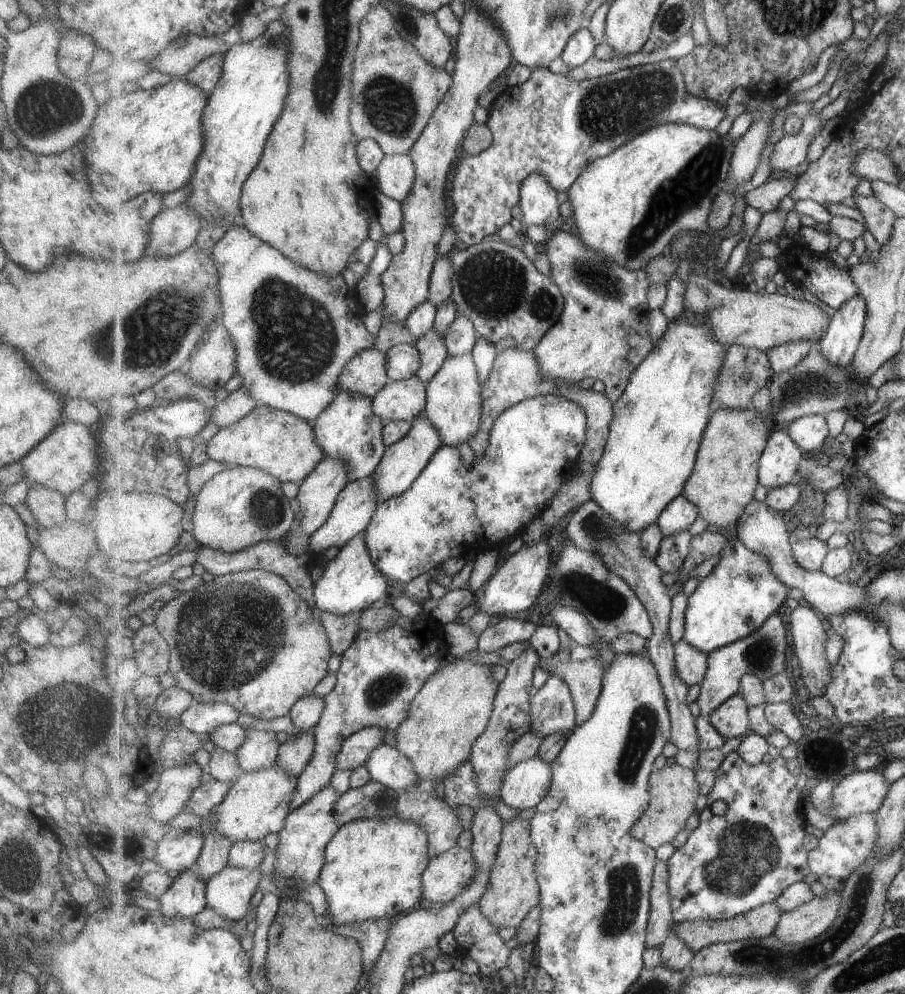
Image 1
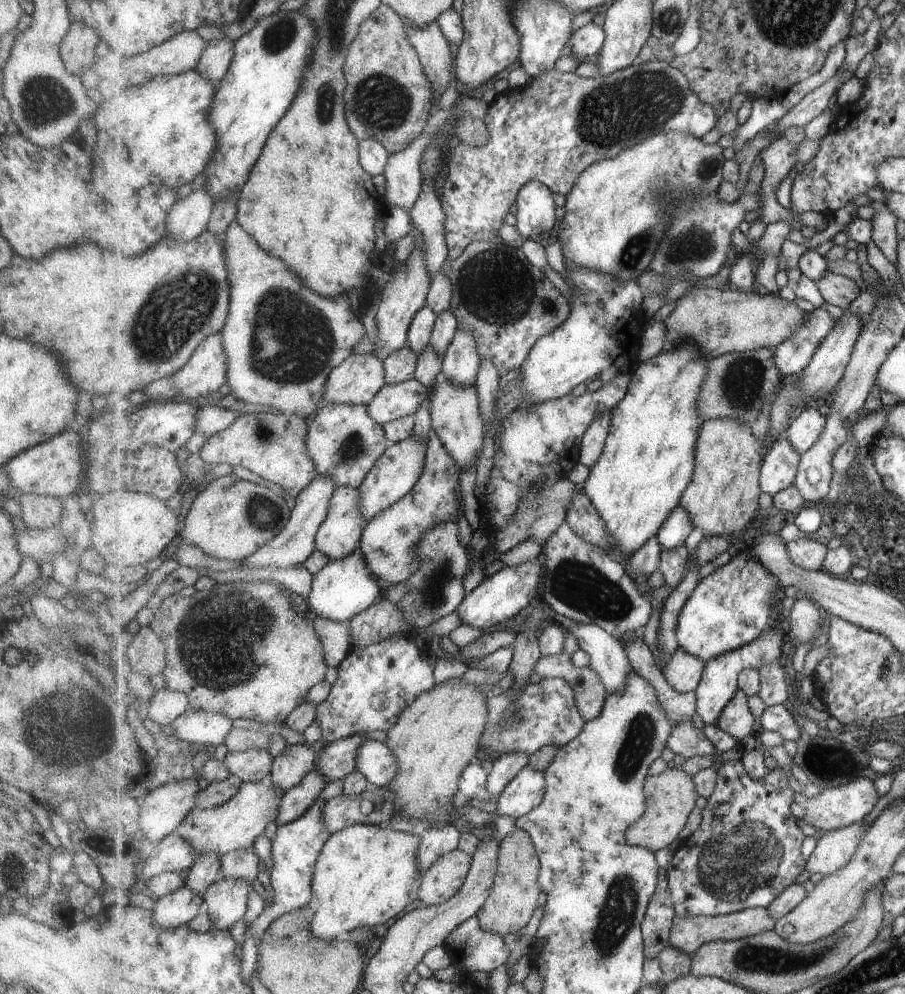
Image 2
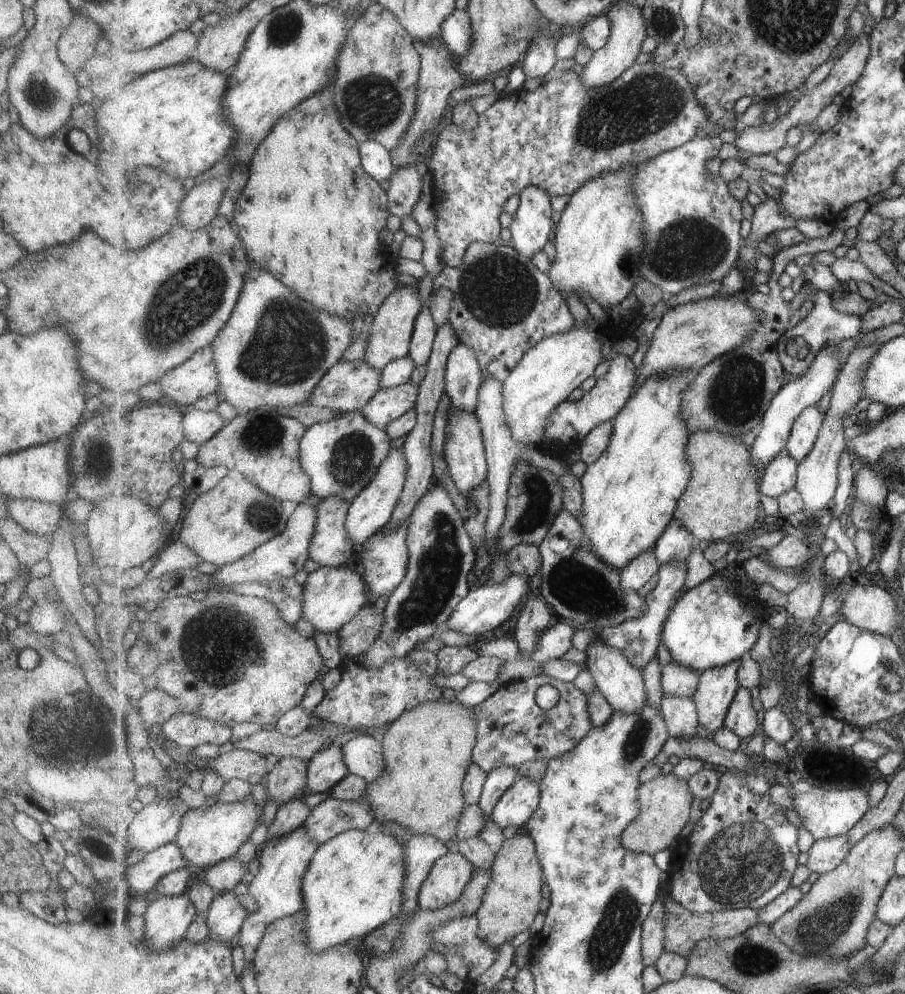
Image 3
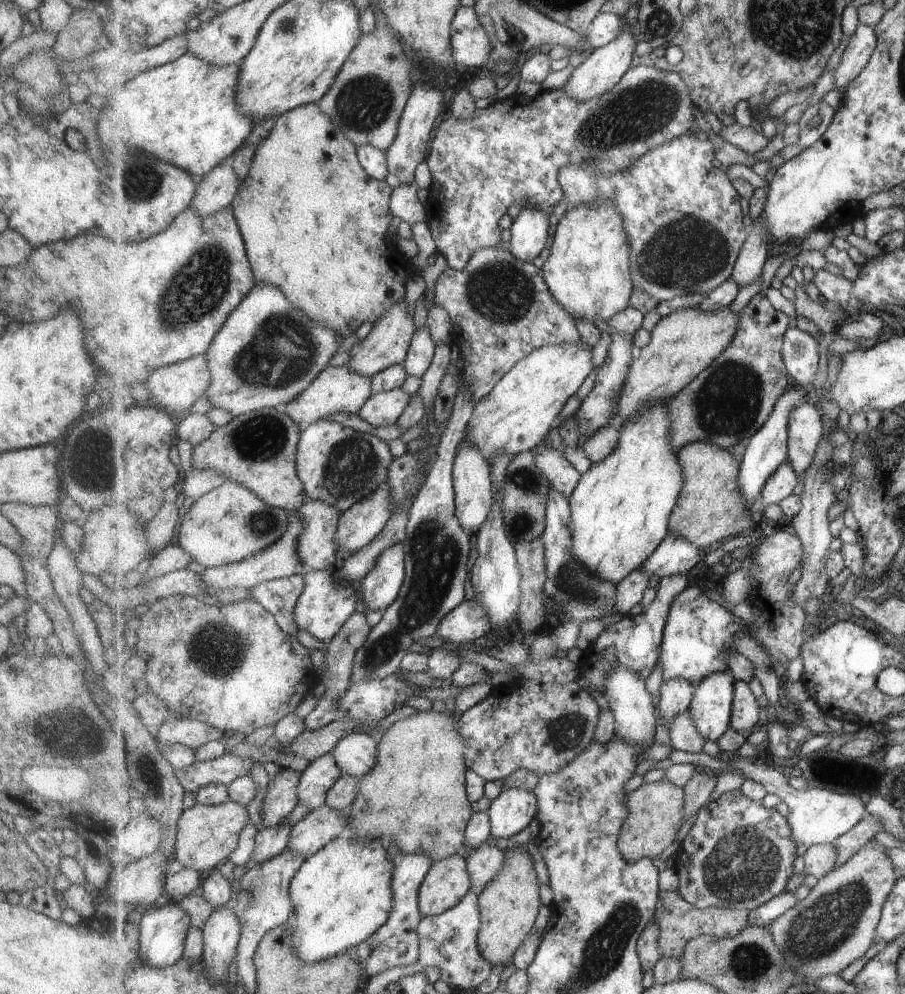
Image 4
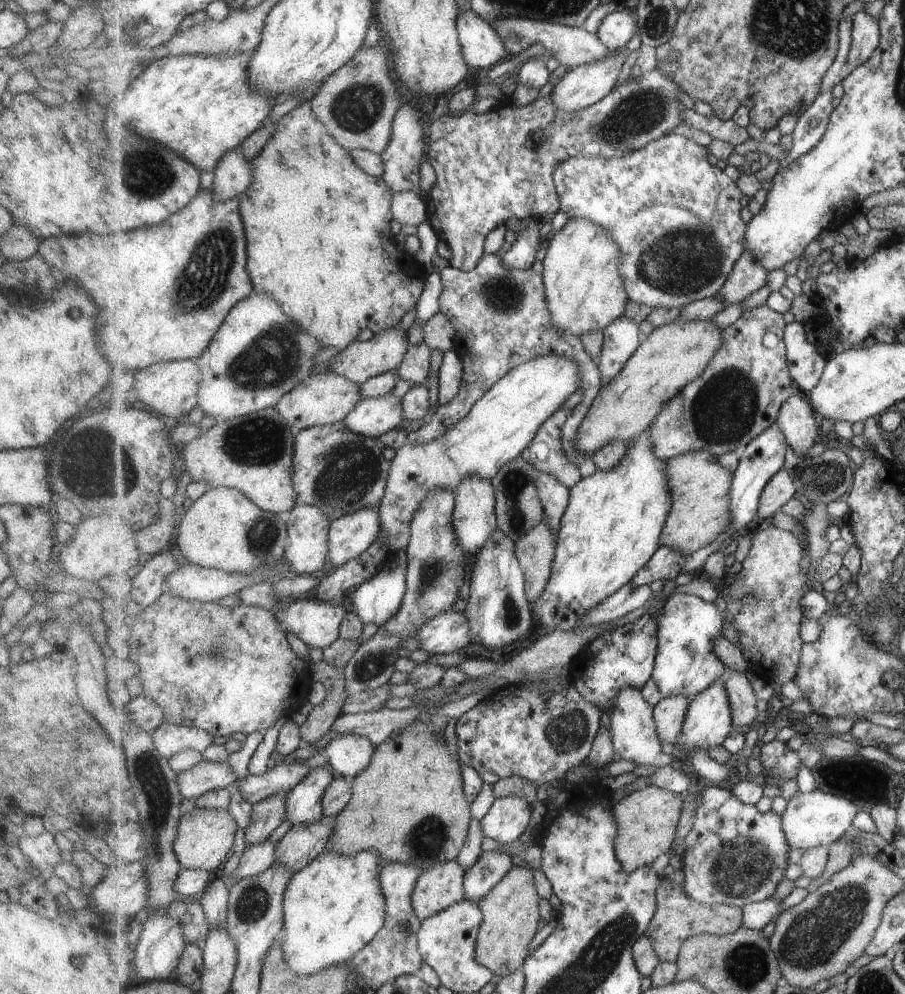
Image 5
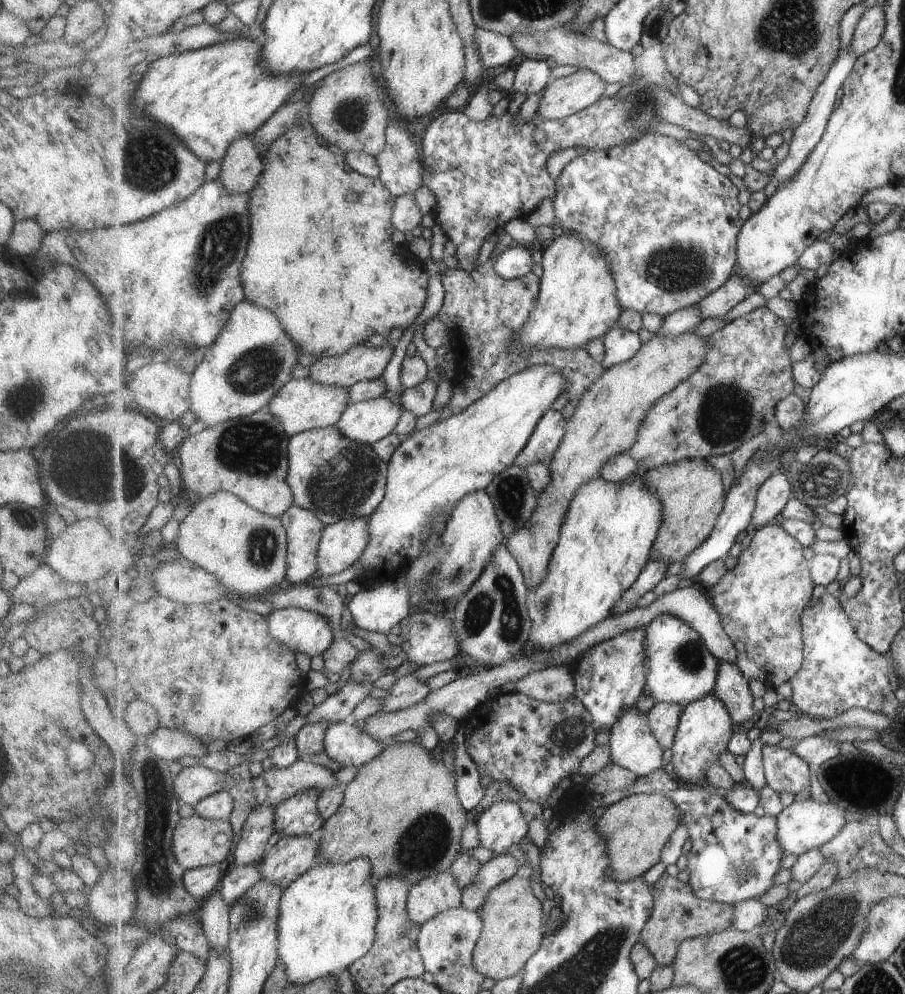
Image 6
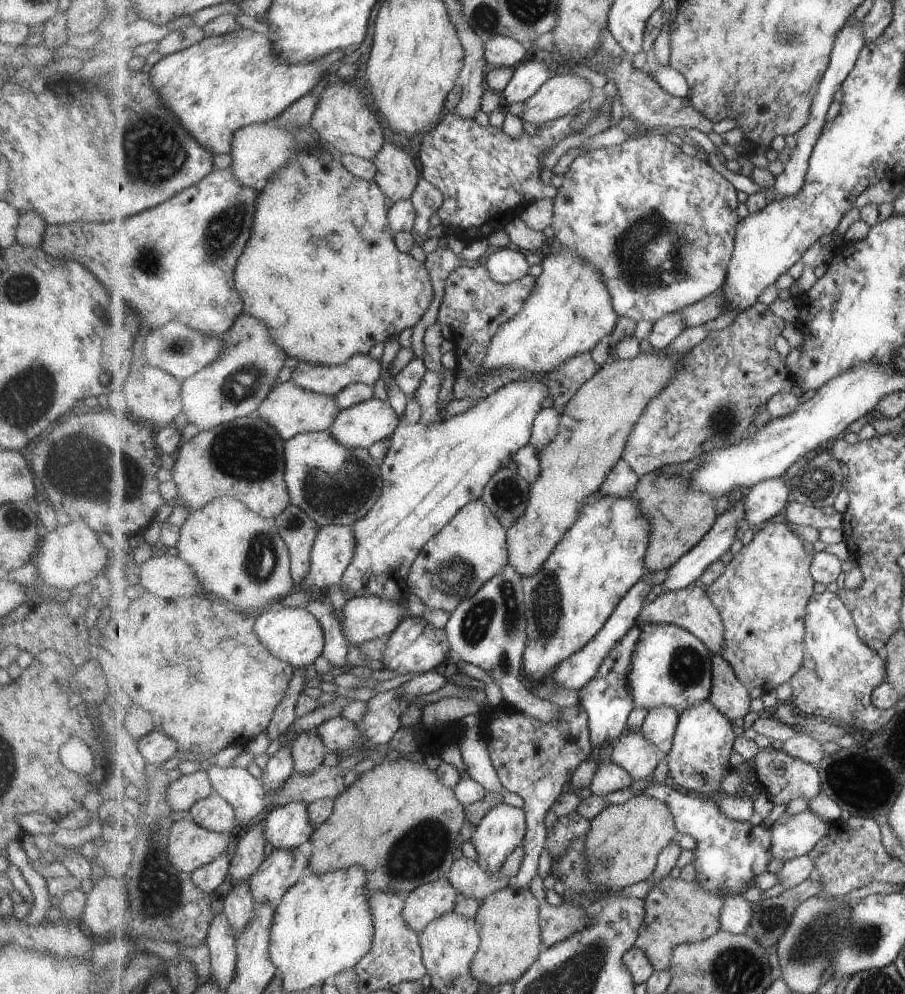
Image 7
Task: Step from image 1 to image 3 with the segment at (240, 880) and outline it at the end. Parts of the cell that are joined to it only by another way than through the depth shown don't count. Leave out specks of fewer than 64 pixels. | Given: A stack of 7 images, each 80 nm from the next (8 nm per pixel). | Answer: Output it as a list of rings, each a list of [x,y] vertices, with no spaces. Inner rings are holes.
[[[217,891],[209,910],[206,912],[210,934],[207,939],[216,941],[233,940],[241,932],[249,912],[239,902],[233,891]]]

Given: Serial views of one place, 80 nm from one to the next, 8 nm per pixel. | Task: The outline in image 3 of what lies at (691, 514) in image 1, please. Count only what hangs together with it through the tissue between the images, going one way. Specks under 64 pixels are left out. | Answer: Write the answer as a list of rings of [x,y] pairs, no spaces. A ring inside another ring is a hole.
[[[673,519],[668,529],[654,546],[660,564],[671,561],[685,561],[693,554],[694,534],[679,519]]]

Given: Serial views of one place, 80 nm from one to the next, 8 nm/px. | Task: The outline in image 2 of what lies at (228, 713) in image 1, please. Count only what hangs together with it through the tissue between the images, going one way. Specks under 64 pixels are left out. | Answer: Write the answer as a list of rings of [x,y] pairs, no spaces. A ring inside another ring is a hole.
[[[189,709],[167,727],[170,733],[189,744],[215,748],[224,744],[233,732],[233,718],[221,712]]]

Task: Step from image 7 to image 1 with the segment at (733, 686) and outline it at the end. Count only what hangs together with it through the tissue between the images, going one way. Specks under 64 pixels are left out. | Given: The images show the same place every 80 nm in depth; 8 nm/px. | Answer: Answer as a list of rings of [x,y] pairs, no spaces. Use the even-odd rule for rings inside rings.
[[[741,693],[729,698],[711,714],[710,722],[727,739],[741,738],[751,732],[751,722],[749,722],[749,704]]]

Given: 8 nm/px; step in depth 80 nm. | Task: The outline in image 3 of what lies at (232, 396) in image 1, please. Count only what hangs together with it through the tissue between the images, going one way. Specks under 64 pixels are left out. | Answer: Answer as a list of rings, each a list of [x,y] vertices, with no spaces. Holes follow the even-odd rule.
[[[188,408],[186,412],[186,440],[198,446],[211,440],[228,422],[216,411]]]

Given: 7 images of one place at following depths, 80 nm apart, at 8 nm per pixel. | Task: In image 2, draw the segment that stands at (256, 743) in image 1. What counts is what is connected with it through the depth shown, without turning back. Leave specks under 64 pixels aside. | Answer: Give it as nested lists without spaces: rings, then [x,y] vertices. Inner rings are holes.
[[[251,748],[247,751],[228,751],[223,762],[231,776],[238,776],[242,782],[259,782],[271,776],[274,759],[269,750]]]

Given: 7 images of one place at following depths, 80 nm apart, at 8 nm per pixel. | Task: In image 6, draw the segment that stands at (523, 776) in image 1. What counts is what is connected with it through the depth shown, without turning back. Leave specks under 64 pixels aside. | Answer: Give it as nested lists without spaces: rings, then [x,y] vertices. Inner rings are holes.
[[[516,801],[496,802],[485,809],[475,823],[479,832],[480,846],[493,850],[494,855],[507,854],[507,848],[519,844],[529,834],[527,816]]]

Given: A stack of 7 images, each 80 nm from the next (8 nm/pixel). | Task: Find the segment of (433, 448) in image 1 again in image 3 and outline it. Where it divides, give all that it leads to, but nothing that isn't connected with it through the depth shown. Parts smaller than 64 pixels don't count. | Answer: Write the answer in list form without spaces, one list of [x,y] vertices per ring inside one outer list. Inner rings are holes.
[[[405,446],[392,448],[371,482],[352,500],[350,514],[347,517],[347,526],[354,545],[360,548],[362,544],[378,530],[385,529],[390,522],[394,510],[402,498],[408,481],[410,464],[406,455]]]

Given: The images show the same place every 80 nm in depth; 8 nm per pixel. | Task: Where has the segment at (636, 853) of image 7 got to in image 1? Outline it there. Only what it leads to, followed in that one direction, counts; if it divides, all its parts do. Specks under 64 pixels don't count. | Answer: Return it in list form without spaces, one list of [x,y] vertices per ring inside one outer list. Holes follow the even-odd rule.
[[[669,764],[661,770],[651,774],[649,786],[651,788],[651,805],[646,814],[631,828],[631,834],[645,842],[655,851],[662,844],[675,840],[677,834],[683,832],[689,816],[694,814],[697,800],[702,795],[695,770],[688,770],[679,764]]]

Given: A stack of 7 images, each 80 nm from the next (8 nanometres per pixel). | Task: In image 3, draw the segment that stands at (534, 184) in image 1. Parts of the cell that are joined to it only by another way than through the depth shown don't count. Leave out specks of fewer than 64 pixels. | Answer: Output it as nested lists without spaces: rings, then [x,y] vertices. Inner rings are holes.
[[[528,186],[520,194],[520,205],[513,215],[511,245],[530,259],[547,246],[553,234],[551,195],[544,188]]]

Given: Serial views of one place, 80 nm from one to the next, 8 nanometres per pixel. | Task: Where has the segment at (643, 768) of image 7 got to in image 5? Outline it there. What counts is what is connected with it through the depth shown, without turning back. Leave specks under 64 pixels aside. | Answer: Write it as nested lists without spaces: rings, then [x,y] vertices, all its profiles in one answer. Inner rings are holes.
[[[627,687],[623,689],[612,708],[610,716],[610,731],[612,732],[613,742],[616,748],[616,760],[619,758],[633,760],[637,766],[653,764],[664,767],[671,764],[678,764],[680,756],[674,752],[665,753],[661,750],[661,740],[658,733],[658,724],[654,717],[654,706],[651,706],[645,698],[641,689]]]

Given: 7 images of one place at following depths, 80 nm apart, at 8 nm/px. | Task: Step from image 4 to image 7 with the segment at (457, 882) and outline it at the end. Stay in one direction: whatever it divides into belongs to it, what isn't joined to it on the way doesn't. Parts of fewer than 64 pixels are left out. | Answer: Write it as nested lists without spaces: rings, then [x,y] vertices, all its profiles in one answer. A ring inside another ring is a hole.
[[[443,876],[439,881],[419,886],[406,897],[403,918],[417,934],[421,934],[431,922],[455,911],[459,898],[458,890]]]

